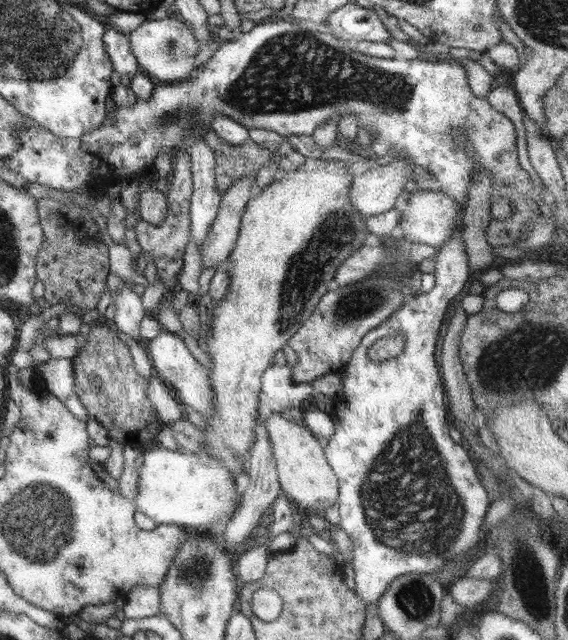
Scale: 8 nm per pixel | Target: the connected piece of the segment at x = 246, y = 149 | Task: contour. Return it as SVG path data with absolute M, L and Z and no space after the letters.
M211 129L203 137L215 152L215 185L221 193L239 178L258 173L273 156L265 146L250 138L244 144L230 146Z

